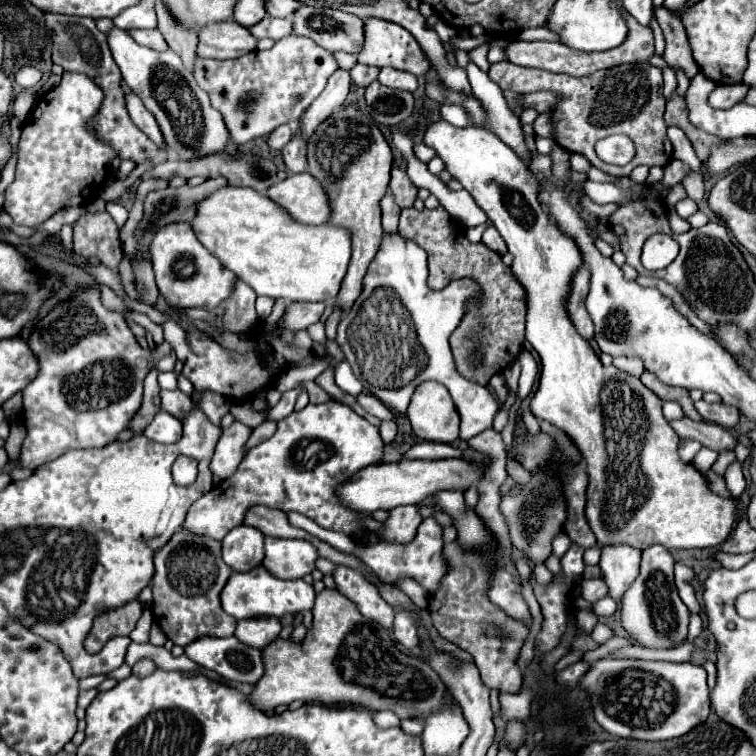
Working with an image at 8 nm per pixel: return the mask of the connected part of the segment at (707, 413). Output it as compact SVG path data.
M699 400L695 404L695 408L703 416L703 420L719 424L723 428L733 428L739 422L739 416L741 416L735 406L727 406L723 402L719 402L719 404L707 404L707 402Z

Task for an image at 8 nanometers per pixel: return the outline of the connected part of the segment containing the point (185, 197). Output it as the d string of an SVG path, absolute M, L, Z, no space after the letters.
M225 178L205 180L201 186L181 186L151 192L145 198L145 218L137 228L137 240L149 244L153 234L169 222L191 222L195 218L199 202L203 202L215 190L227 186Z

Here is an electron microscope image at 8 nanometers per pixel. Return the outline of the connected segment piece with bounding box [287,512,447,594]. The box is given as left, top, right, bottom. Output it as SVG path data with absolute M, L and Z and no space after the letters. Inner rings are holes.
M287 512L287 518L289 518L289 524L293 524L295 528L301 528L313 536L317 536L319 540L331 544L335 550L339 552L345 552L345 554L355 554L359 560L363 560L383 582L395 582L399 576L411 576L415 578L429 594L433 594L437 588L439 588L439 582L441 578L445 576L447 572L447 566L445 566L445 556L443 556L443 526L435 520L435 518L425 518L417 530L417 536L407 542L407 544L389 544L387 542L377 542L373 546L361 546L357 544L353 538L341 534L341 532L331 532L331 530L325 530L321 526L315 526L313 520L309 520L307 516L299 514L299 512Z

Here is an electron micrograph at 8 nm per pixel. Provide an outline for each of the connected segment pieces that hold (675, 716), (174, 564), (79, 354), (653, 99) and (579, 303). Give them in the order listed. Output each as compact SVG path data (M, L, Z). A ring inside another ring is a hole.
M601 658L591 664L579 688L587 692L595 720L617 738L669 740L707 720L711 702L707 672L691 662L647 662Z
M179 530L173 538L155 550L153 588L153 620L177 646L187 646L201 636L231 636L235 632L235 618L221 610L219 594L231 576L229 566L221 558L221 542Z
M93 288L89 290L83 290L79 292L73 300L65 302L65 304L59 304L55 310L49 312L47 318L43 318L41 322L37 322L37 328L33 330L31 338L29 338L29 346L33 350L33 354L37 356L39 360L39 374L37 378L23 390L23 414L25 414L25 420L27 420L27 438L23 440L23 446L21 446L21 454L19 454L19 460L13 462L11 466L15 468L39 468L47 462L53 462L57 460L59 456L63 456L65 452L69 450L75 450L75 448L103 448L107 444L111 444L117 434L121 430L125 430L125 426L129 424L129 418L133 418L133 414L137 412L137 406L141 406L141 396L143 396L143 380L145 376L149 374L149 370L153 370L153 362L149 362L149 348L141 348L139 342L135 340L133 332L129 330L129 326L125 324L125 318L119 314L119 312L111 312L107 310L103 304L101 304L101 294Z
M497 62L489 68L489 78L501 86L501 90L513 88L515 92L537 92L553 90L559 94L559 104L555 106L555 128L557 142L569 152L579 152L587 156L595 168L609 172L613 176L629 176L639 164L665 166L671 160L673 148L667 138L667 124L663 120L665 98L661 94L663 78L661 70L651 64L637 66L615 66L609 70L599 70L597 74L585 78L573 78L569 74L553 74L547 70L525 68L511 62ZM611 134L625 134L635 144L635 158L625 166L605 164L595 154L595 142Z
M571 280L571 292L565 302L565 308L567 308L567 314L573 322L573 326L577 328L577 332L585 340L591 340L593 338L593 322L591 322L589 312L585 308L587 292L589 292L589 282L573 282Z

